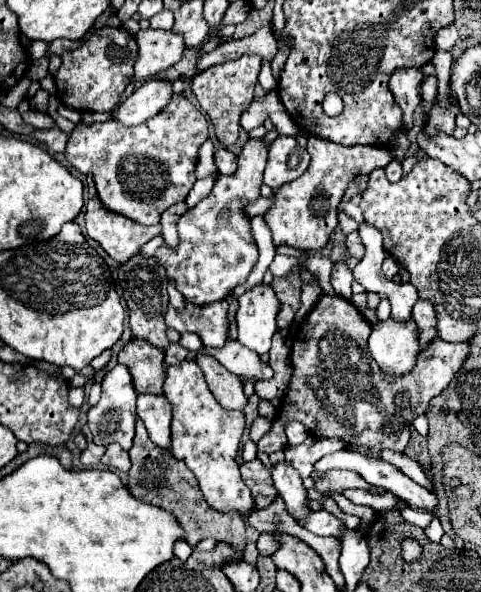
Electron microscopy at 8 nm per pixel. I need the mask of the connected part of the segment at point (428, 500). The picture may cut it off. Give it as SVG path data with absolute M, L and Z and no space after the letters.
M344 449L332 455L324 455L316 465L314 465L316 471L328 471L328 469L342 469L342 471L356 471L366 483L374 485L374 487L382 487L386 491L390 491L392 495L396 495L398 499L402 499L406 505L410 507L416 507L416 509L426 509L426 511L432 511L436 515L436 495L430 493L428 489L424 489L422 485L414 483L410 477L406 477L400 469L396 469L394 465L390 463L384 463L382 459L374 459L374 457L368 457L360 453L355 453L351 450Z

